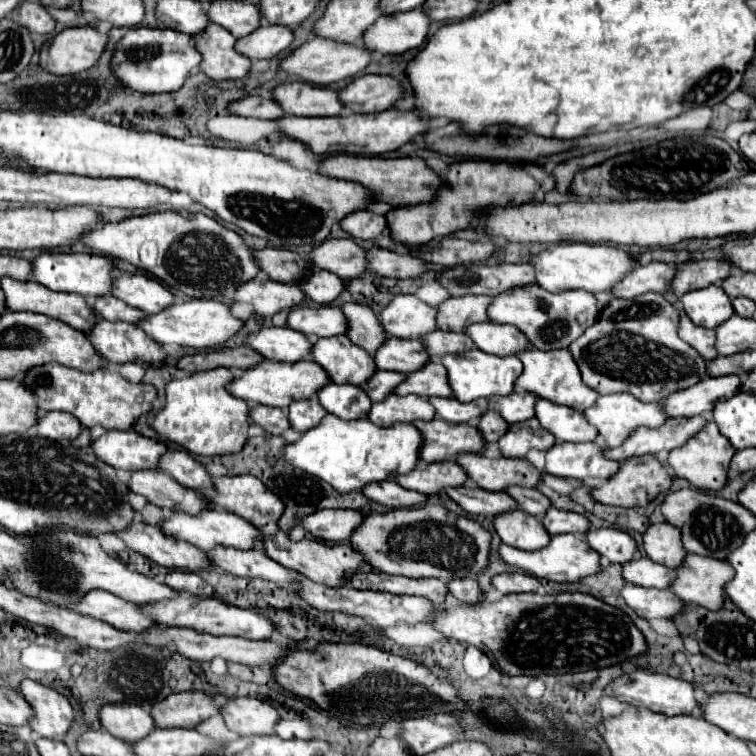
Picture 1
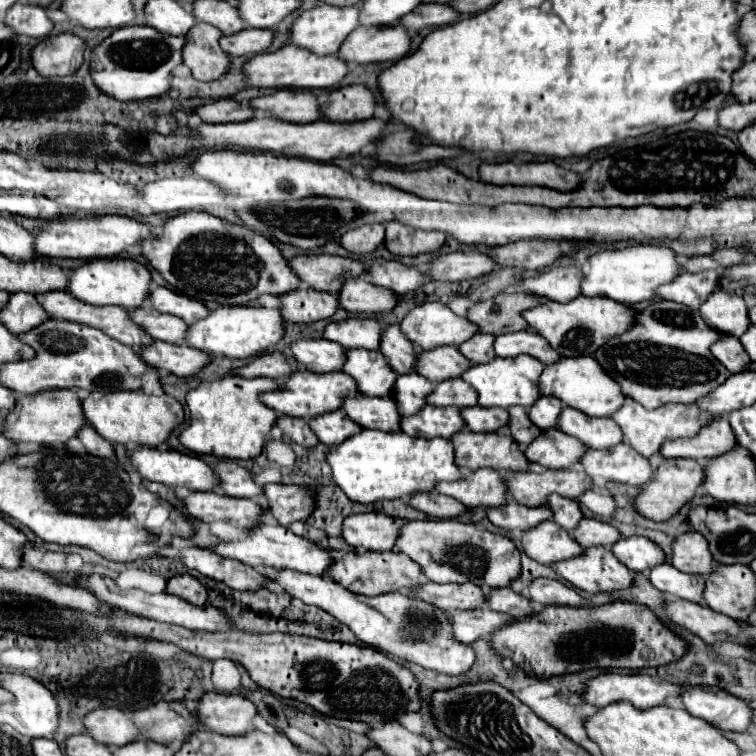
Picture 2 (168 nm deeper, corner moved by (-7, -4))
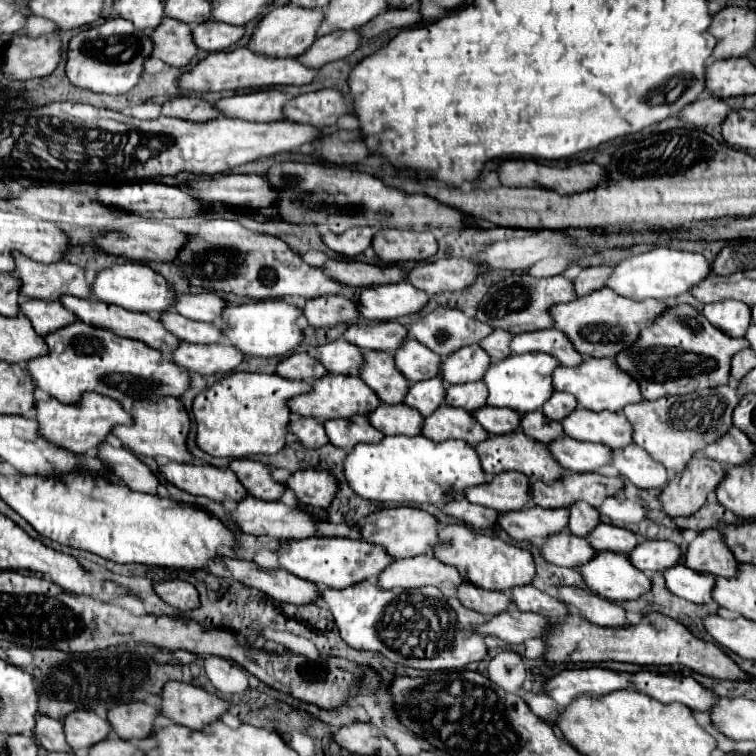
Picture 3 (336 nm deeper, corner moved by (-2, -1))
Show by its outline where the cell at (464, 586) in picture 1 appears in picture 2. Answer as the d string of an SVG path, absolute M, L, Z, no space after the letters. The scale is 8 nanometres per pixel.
M492 588L490 594L486 596L486 604L494 612L502 612L502 614L508 614L512 618L528 616L528 612L534 612L530 608L528 600L524 600L524 596L512 592L510 588Z

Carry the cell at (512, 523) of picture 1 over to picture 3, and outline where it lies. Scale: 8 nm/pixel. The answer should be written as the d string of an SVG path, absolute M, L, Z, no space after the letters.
M561 531L557 537L549 537L541 545L541 553L549 563L561 567L579 567L597 555L597 551L589 547L587 539L581 539L569 531Z

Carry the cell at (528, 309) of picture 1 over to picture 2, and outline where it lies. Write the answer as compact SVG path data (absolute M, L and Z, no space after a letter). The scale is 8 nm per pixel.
M576 296L574 300L562 304L562 302L540 302L538 306L524 310L522 318L528 320L528 328L542 334L548 344L560 352L560 356L588 356L602 344L606 344L612 336L618 336L620 332L626 332L628 326L632 326L632 316L636 312L630 306L624 306L620 302L608 300L608 298L586 298Z

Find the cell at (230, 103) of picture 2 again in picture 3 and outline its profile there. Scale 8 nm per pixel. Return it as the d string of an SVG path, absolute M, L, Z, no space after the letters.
M175 97L161 105L161 115L203 123L219 117L219 111L211 103L197 97Z

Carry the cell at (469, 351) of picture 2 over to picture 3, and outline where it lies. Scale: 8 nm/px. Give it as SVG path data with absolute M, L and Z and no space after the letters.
M495 329L489 337L485 337L479 345L493 357L493 361L501 361L505 357L511 355L511 343L513 335L509 331L503 331L503 329Z

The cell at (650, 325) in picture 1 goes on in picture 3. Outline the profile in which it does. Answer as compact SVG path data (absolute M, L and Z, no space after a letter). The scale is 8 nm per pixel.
M689 305L669 307L653 327L641 333L639 341L631 349L625 349L617 355L617 365L635 377L641 385L641 395L647 401L665 397L665 395L687 395L707 387L719 387L729 381L731 357L749 347L749 341L733 339L715 329L703 313L695 311Z

